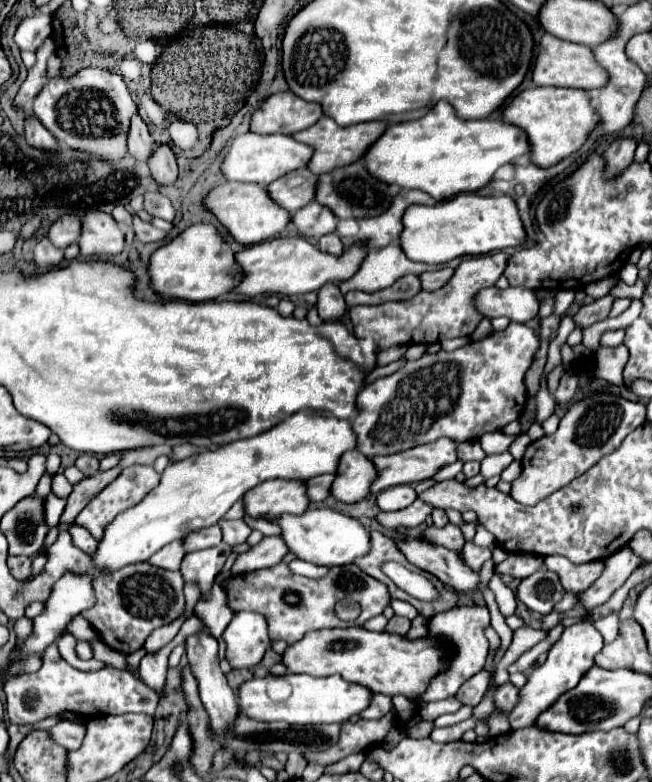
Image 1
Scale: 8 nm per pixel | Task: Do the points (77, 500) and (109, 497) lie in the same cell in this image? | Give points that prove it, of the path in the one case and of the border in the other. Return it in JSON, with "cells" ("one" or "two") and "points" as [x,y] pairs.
{"cells":"two","points":[[74,523],[77,515],[105,487],[114,483],[115,479],[119,478],[124,469]]}

